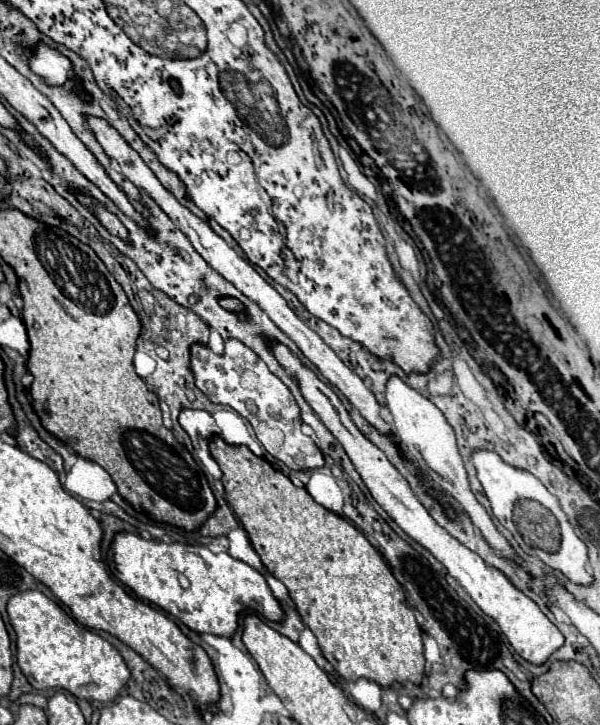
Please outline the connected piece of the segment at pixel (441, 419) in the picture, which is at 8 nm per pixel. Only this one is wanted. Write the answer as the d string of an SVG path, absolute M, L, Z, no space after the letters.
M391 375L387 379L387 387L385 387L385 405L393 415L393 431L399 439L401 445L405 445L405 451L411 459L415 459L419 463L419 467L429 475L429 479L441 487L443 491L447 491L449 495L453 495L457 499L457 503L461 505L461 509L465 509L465 513L469 513L473 525L481 531L481 535L489 541L489 545L493 549L497 549L505 559L519 563L525 569L525 563L513 553L511 545L505 541L505 537L495 529L491 517L487 515L487 511L483 509L483 505L475 499L475 495L469 489L469 479L467 479L467 471L463 465L463 459L457 451L457 443L455 443L455 431L453 427L447 423L445 415L417 389L409 387L407 383L403 383L397 375Z

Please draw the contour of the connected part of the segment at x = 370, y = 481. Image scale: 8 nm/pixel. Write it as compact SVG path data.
M271 343L271 345L273 345L273 353L275 353L277 361L289 373L295 373L299 387L301 387L301 393L307 399L307 403L313 407L313 411L319 415L319 419L325 423L325 427L335 435L335 439L343 445L345 453L353 461L355 469L359 471L361 479L365 481L365 485L371 491L371 495L375 497L375 501L389 513L389 517L409 537L413 537L417 543L421 543L425 549L429 549L435 555L435 559L445 565L449 575L469 593L469 597L479 605L479 609L499 623L503 635L509 639L513 649L525 661L529 661L533 665L543 665L549 659L549 655L555 653L565 643L565 637L549 621L549 617L539 609L539 605L533 599L529 599L523 591L519 591L499 569L489 567L475 551L467 549L463 543L459 543L455 537L451 537L441 525L437 525L435 519L429 515L429 511L419 503L419 499L415 497L415 493L411 491L411 487L403 479L403 475L389 463L385 453L381 449L377 449L353 425L349 413L345 411L345 407L339 401L339 397L335 395L335 391L329 385L325 385L323 381L319 381L317 375L311 369L307 369L285 345L281 345L281 343Z

